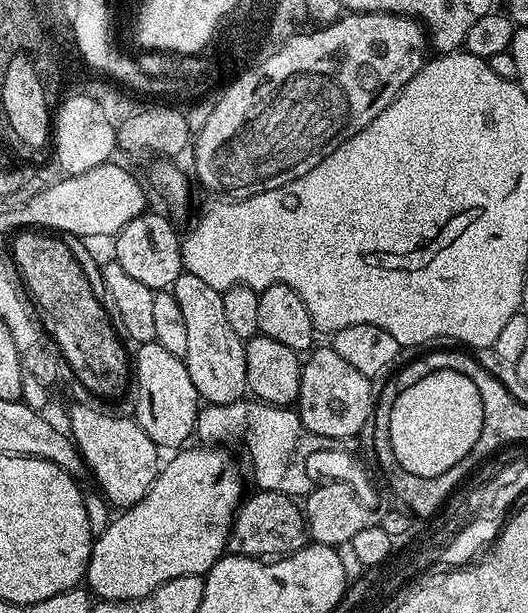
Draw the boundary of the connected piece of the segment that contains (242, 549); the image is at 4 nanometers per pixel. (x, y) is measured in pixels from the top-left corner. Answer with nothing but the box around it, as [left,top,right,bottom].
[229,491,307,558]

